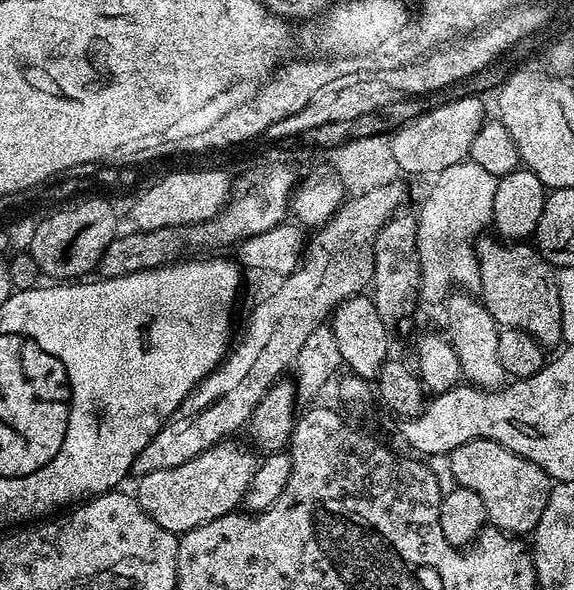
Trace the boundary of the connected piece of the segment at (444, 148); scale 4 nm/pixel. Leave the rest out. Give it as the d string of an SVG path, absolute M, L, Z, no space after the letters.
M458 96L434 105L424 114L416 115L398 134L392 135L395 160L402 175L429 174L436 176L445 168L469 158L469 149L486 121L485 106L477 96Z

